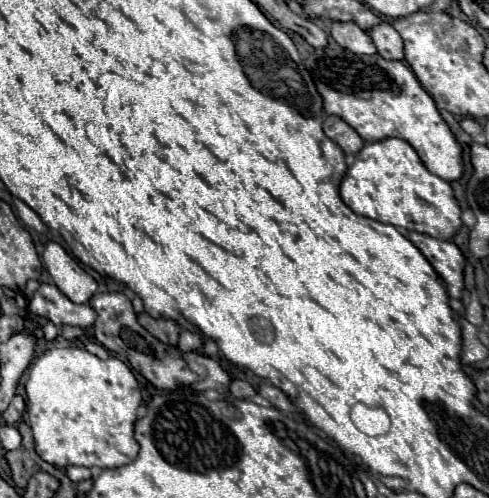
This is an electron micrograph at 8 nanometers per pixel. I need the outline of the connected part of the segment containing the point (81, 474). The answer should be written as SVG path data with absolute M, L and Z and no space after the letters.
M68 466L66 468L66 474L72 482L80 482L80 480L88 480L92 474L88 468L82 468L82 466Z

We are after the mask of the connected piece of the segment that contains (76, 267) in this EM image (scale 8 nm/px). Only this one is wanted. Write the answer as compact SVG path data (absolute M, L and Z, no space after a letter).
M48 242L44 250L44 264L50 272L54 284L76 304L88 302L96 294L96 280L70 256L66 250L56 244Z

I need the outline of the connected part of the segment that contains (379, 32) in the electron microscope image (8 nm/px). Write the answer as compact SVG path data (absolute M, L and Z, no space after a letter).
M378 24L370 30L370 38L380 56L386 60L404 60L404 40L390 24Z

